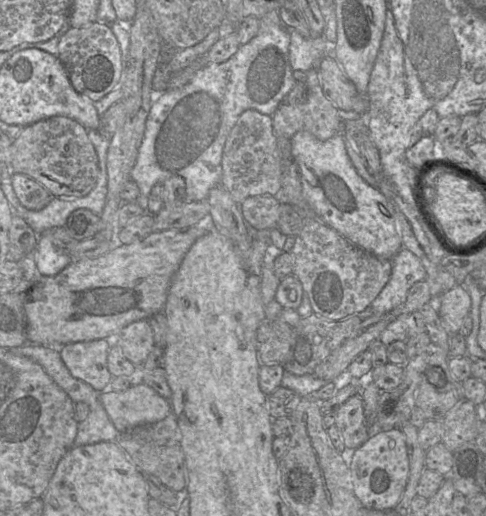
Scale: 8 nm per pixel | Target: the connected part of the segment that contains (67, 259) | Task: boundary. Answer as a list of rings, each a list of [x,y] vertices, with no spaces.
[[[39,236],[33,255],[36,269],[41,276],[54,276],[73,260],[66,251],[56,247],[45,236]]]

